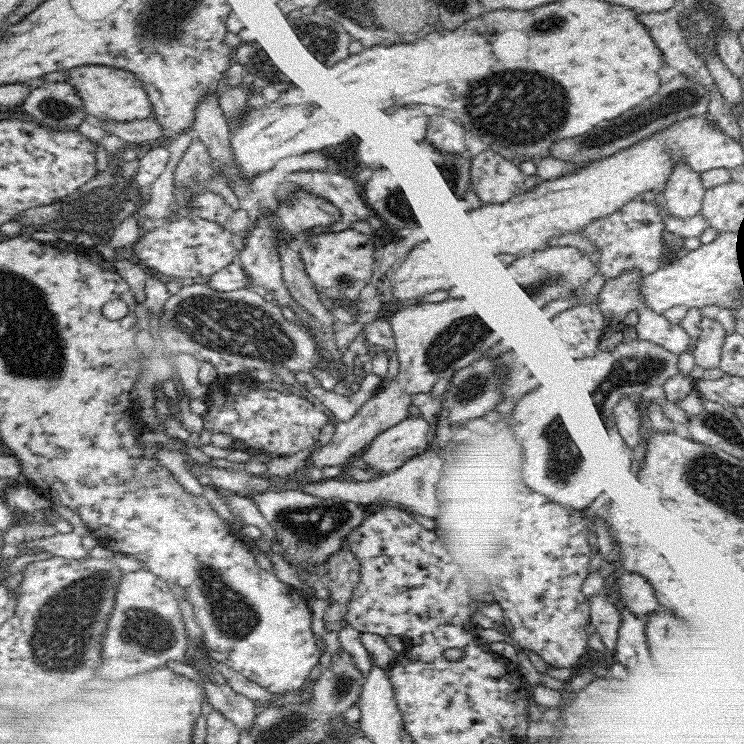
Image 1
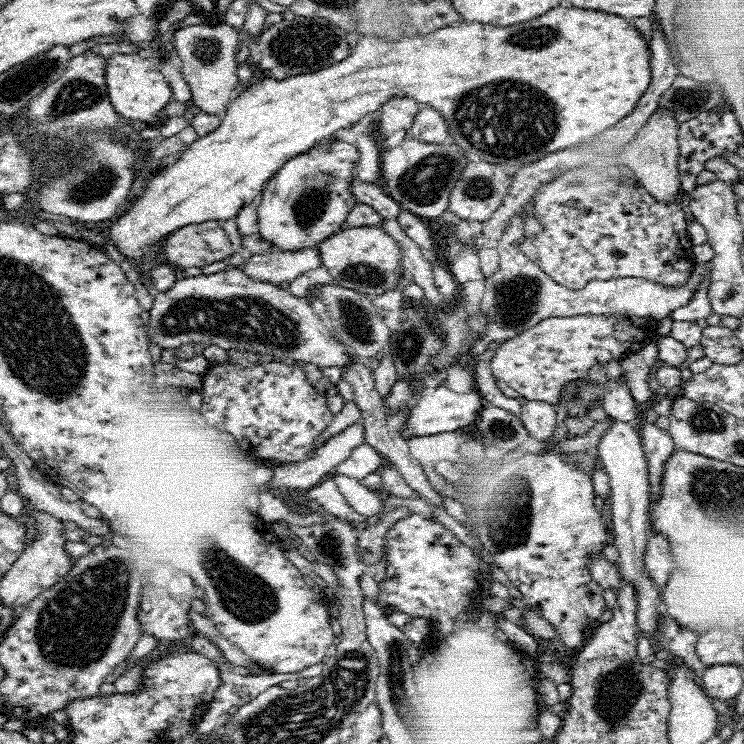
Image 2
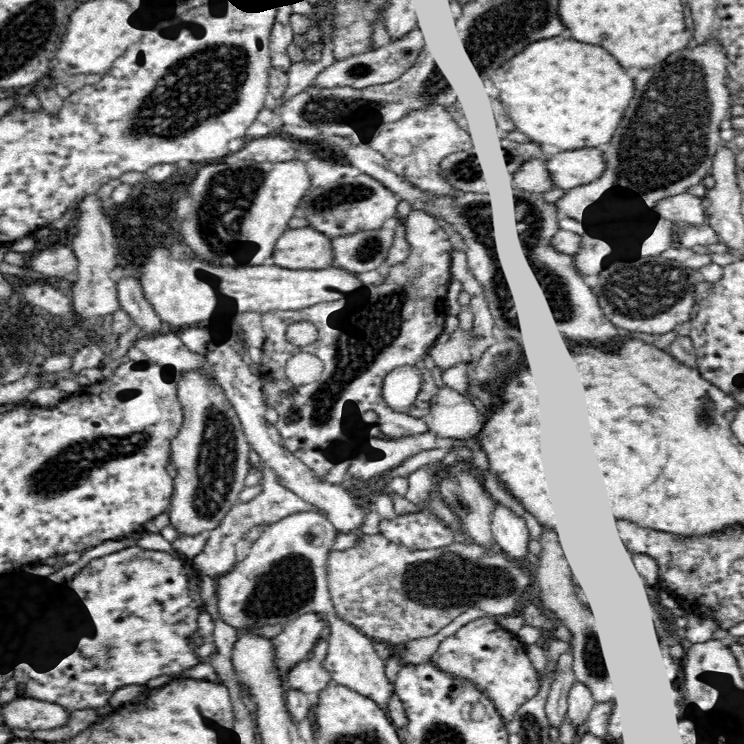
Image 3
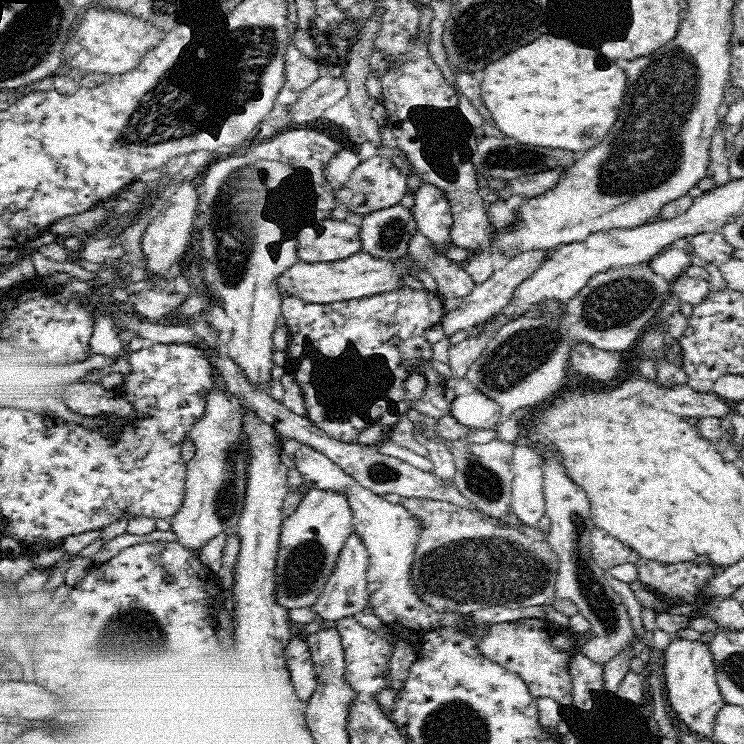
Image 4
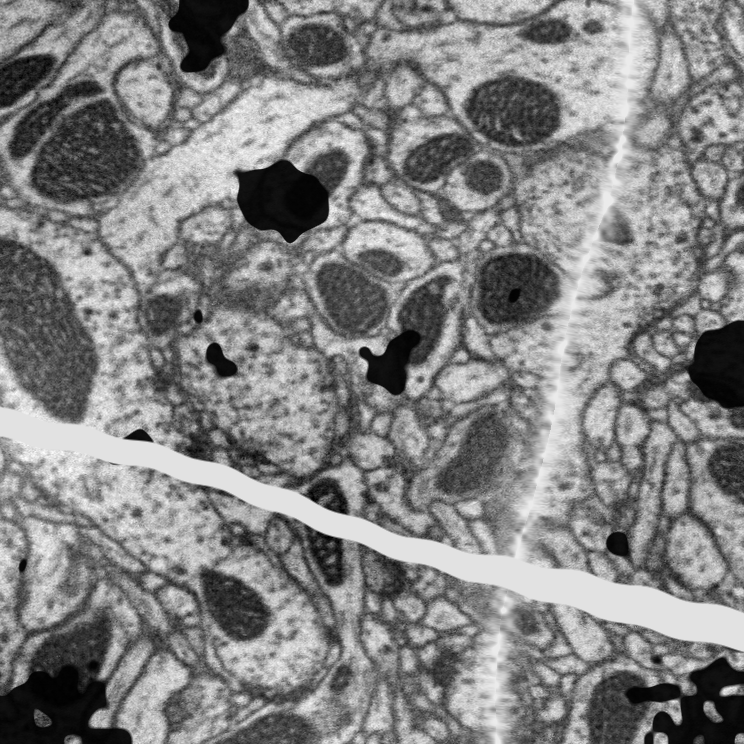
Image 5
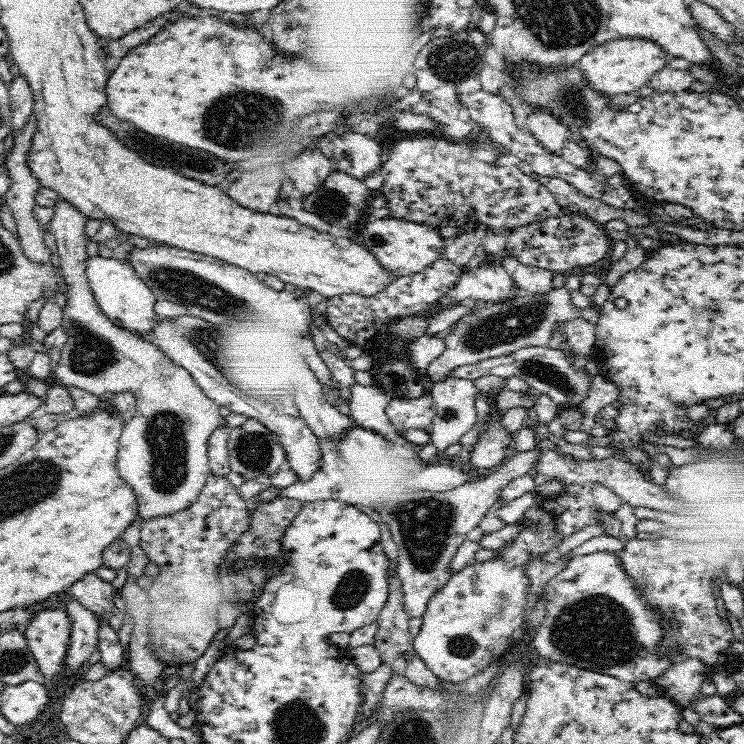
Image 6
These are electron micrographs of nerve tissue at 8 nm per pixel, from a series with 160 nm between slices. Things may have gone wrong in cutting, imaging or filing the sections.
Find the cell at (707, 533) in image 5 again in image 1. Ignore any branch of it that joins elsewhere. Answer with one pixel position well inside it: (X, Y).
(668, 638)

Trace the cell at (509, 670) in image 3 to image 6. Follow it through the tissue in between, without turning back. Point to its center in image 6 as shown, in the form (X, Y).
(188, 546)

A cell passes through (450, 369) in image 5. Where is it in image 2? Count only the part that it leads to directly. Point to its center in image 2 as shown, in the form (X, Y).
(438, 410)

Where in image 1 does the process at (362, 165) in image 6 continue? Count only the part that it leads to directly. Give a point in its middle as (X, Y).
(408, 127)

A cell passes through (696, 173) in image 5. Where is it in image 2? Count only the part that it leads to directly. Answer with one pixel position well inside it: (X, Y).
(731, 294)

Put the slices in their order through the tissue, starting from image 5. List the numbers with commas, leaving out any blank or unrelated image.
5, 2, 1, 6, 4, 3

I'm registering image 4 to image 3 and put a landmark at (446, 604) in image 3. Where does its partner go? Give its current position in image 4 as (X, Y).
(465, 598)

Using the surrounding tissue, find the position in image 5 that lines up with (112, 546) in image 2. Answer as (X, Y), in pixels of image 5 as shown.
(107, 570)

